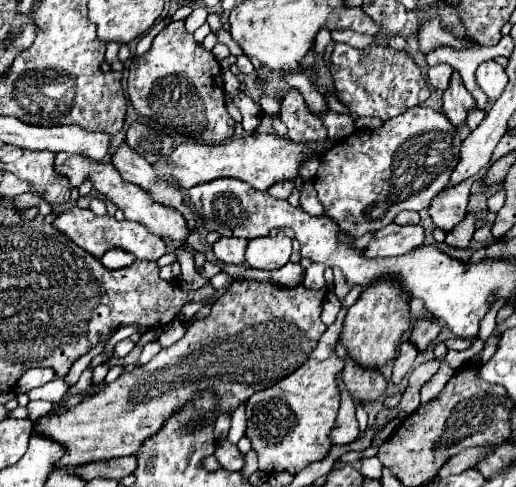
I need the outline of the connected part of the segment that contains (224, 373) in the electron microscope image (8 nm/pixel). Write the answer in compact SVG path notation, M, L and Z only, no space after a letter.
M250 279L234 281L234 285L226 289L226 293L212 305L210 315L198 323L192 323L186 335L178 343L162 349L150 363L134 367L128 373L122 373L116 381L108 383L104 391L92 397L86 397L78 405L66 411L58 411L56 415L48 413L40 417L34 423L34 429L64 445L66 453L56 465L72 467L72 465L86 465L86 463L94 463L102 459L124 457L124 455L136 453L136 449L140 449L144 439L152 437L152 433L158 433L158 429L164 425L164 421L168 421L168 417L182 411L204 391L210 391L216 395L216 409L212 411L208 419L198 417L198 419L188 421L186 429L192 431L196 427L202 427L214 421L220 413L234 413L256 391L270 387L278 383L280 379L288 377L310 357L320 335L326 331L326 325L320 319L324 297L326 297L326 289L312 291L312 289L306 289L304 285L276 287L270 283L260 283L260 281L250 281Z

